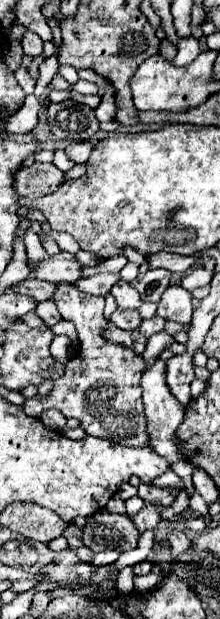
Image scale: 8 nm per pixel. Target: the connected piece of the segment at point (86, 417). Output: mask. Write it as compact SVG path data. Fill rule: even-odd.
M58 283L58 291L52 299L56 301L60 315L76 325L80 349L76 357L66 363L64 375L54 381L54 389L48 395L24 399L22 411L30 417L40 417L46 409L58 409L64 417L78 419L88 435L110 439L128 447L148 447L140 387L140 375L146 367L144 357L126 345L108 341L102 335L108 327L108 319L104 317L104 297L84 293L74 283Z

